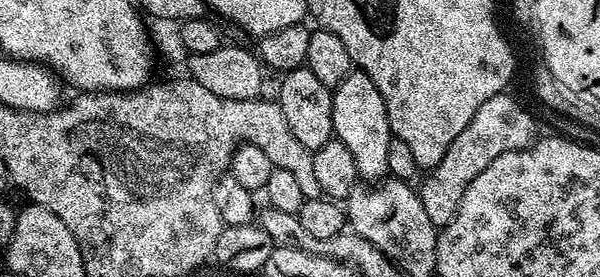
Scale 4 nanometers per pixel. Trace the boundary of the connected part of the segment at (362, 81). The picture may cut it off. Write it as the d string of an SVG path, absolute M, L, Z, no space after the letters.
M352 69L349 76L339 86L334 87L333 100L334 137L353 155L353 164L357 166L360 179L367 184L375 184L388 177L386 154L393 137L389 116L385 108L385 100L381 100L381 92L365 72Z

